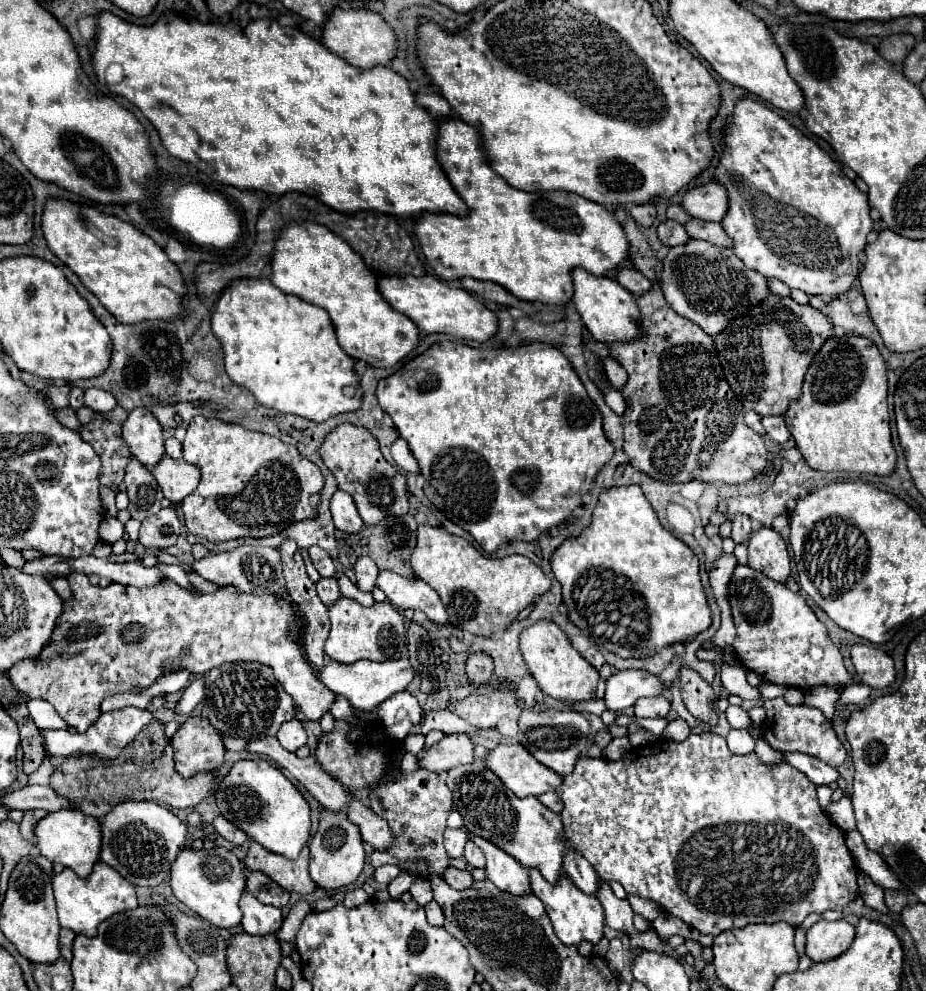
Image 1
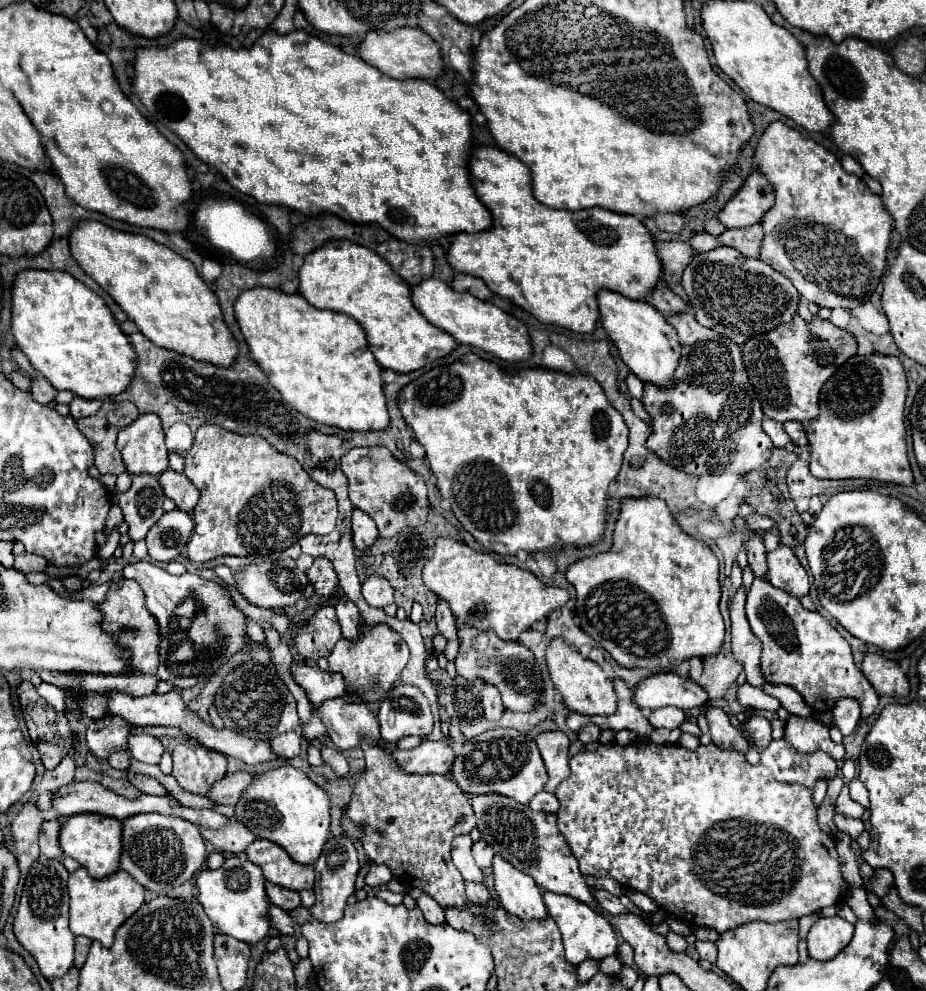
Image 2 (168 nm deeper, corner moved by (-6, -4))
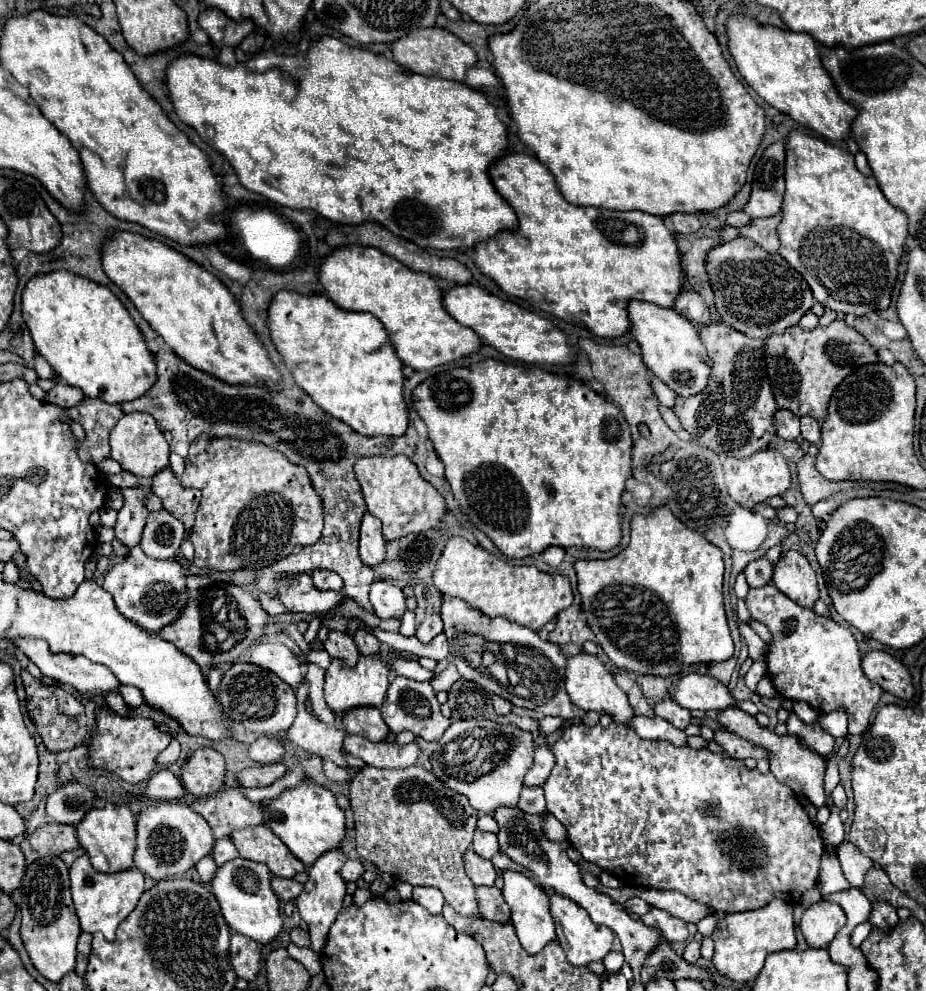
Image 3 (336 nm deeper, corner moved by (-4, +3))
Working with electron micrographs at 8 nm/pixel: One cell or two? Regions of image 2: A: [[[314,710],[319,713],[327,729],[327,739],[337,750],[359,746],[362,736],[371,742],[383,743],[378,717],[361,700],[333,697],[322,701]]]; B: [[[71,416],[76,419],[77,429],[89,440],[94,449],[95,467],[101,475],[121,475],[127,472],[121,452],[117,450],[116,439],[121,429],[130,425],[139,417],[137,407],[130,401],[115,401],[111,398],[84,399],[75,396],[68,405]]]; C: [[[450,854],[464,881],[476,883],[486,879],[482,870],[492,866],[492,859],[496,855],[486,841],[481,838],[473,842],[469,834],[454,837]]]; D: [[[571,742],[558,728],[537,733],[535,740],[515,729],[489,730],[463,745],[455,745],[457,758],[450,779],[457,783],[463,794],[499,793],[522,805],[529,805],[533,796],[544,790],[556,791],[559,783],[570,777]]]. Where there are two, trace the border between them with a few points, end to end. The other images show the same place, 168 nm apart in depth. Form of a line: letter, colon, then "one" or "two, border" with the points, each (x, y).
A: one
B: two, border (104, 400), (100, 409), (94, 414), (76, 420)
C: two, border (474, 842), (471, 845), (471, 856), (474, 863), (481, 870)
D: two, border (534, 740), (548, 777), (544, 789)

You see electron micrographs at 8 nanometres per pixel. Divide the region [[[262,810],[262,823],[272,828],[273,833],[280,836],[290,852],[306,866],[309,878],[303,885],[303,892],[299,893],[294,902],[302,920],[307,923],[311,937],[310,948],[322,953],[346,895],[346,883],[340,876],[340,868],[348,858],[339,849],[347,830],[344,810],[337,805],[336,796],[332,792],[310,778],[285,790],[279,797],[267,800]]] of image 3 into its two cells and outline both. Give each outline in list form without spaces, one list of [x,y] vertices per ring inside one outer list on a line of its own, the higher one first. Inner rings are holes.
[[[307,778],[296,787],[285,790],[279,797],[267,800],[262,805],[263,824],[273,829],[290,852],[310,868],[326,852],[339,849],[346,834],[346,816],[337,805],[336,796],[327,788]]]
[[[341,849],[331,850],[317,858],[317,861],[307,869],[309,878],[303,885],[303,892],[299,893],[297,899],[294,899],[296,910],[302,920],[307,923],[311,937],[310,948],[315,952],[322,953],[331,926],[342,909],[343,898],[346,895],[346,883],[340,876],[340,868],[344,860],[348,860],[348,858]]]

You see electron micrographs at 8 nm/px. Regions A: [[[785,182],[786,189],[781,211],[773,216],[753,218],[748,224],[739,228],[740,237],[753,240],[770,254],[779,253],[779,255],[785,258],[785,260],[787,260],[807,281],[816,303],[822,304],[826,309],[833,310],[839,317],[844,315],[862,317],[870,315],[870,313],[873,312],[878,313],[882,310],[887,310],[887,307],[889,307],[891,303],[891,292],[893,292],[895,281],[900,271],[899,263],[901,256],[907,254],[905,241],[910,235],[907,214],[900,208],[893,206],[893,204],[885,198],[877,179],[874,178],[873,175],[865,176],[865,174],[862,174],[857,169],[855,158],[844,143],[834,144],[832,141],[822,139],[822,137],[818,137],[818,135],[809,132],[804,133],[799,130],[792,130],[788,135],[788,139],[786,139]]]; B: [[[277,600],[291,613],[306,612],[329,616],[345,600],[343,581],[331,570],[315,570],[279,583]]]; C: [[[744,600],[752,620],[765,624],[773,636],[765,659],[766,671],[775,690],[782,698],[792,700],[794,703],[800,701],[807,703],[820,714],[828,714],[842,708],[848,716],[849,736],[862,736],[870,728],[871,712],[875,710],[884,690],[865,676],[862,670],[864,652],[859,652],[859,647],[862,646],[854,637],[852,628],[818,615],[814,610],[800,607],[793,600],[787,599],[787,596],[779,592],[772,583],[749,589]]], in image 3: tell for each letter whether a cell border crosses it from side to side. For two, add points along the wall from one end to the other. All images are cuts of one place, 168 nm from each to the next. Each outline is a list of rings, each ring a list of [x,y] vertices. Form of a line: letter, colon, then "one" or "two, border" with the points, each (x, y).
A: two, border (781, 210), (782, 217), (777, 227), (780, 243), (778, 252)
B: two, border (310, 573), (312, 583), (320, 590), (331, 589), (341, 591)
C: one

